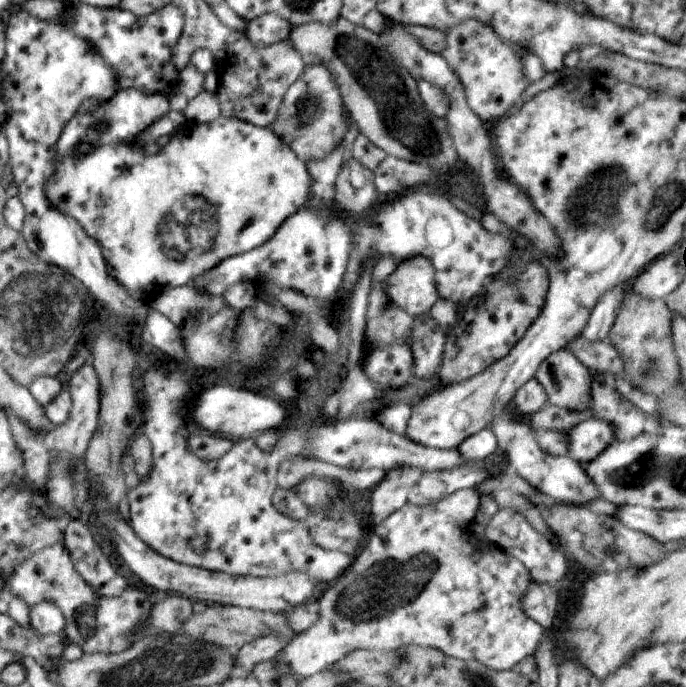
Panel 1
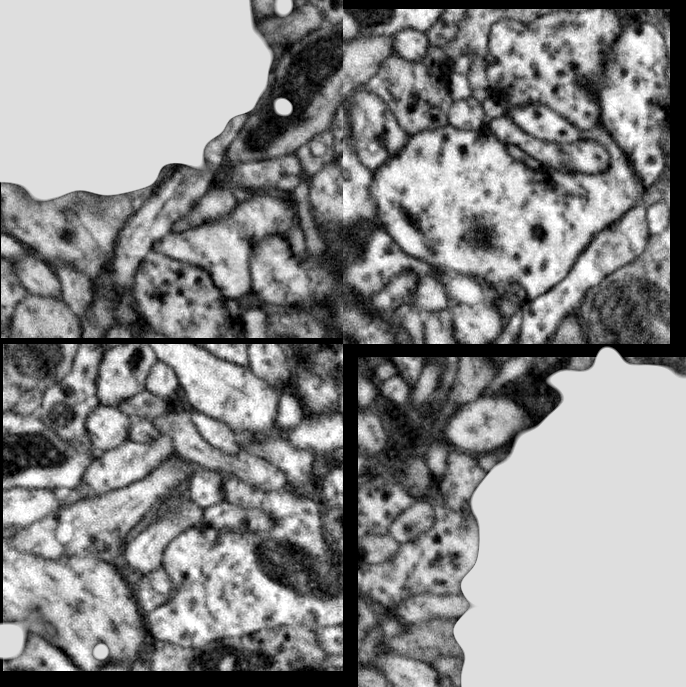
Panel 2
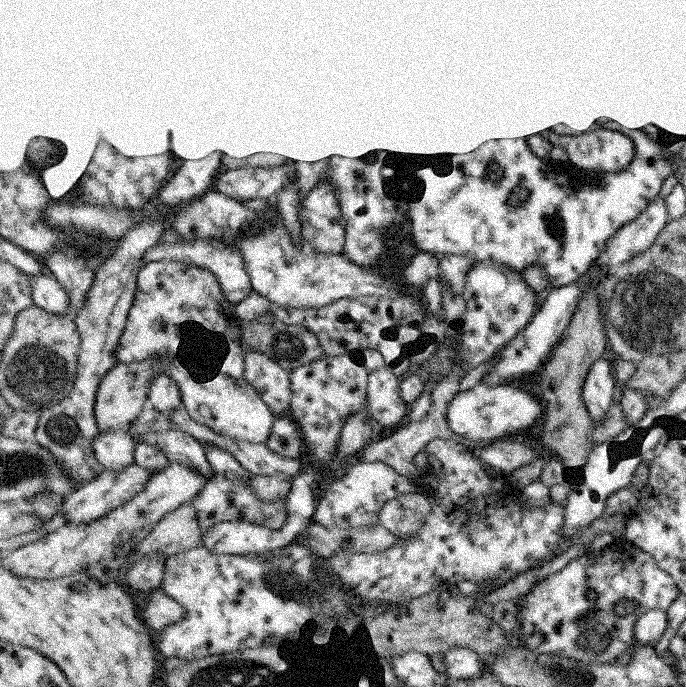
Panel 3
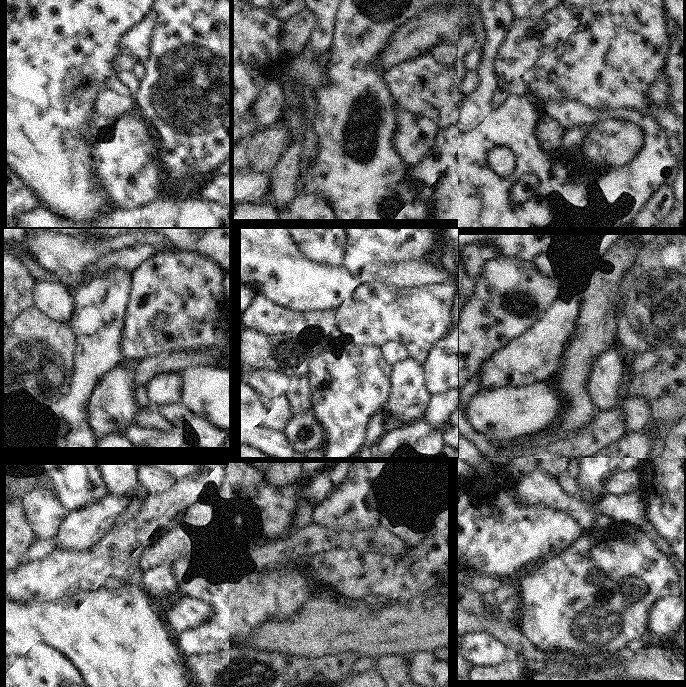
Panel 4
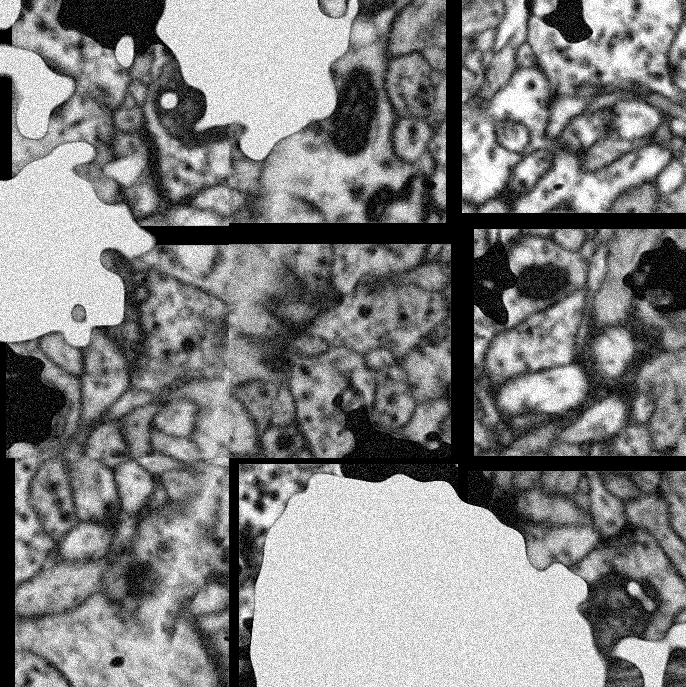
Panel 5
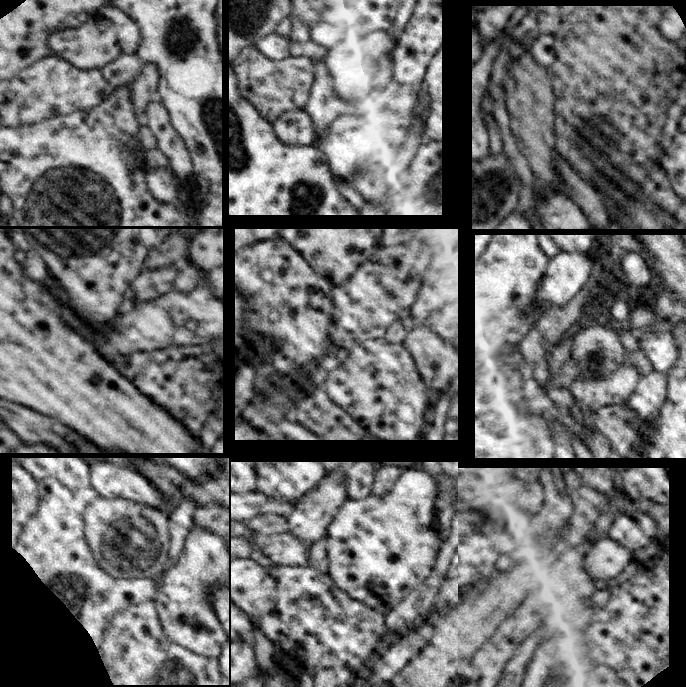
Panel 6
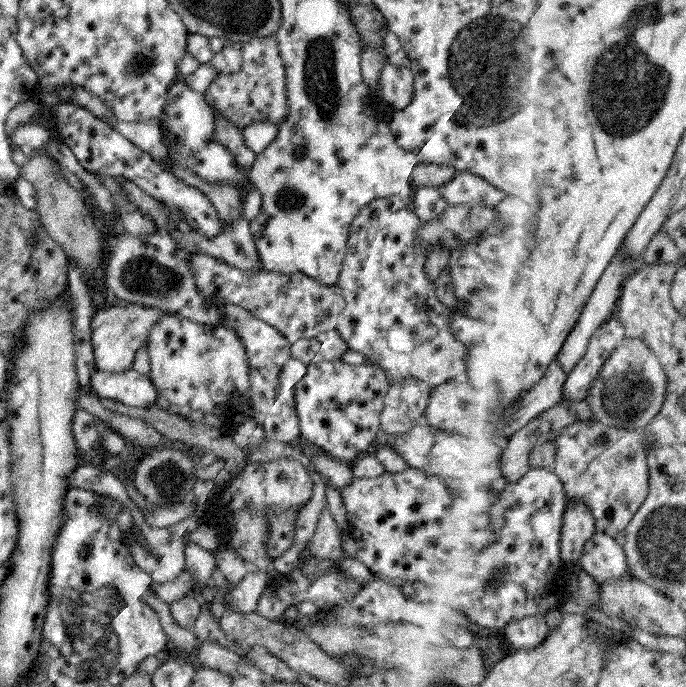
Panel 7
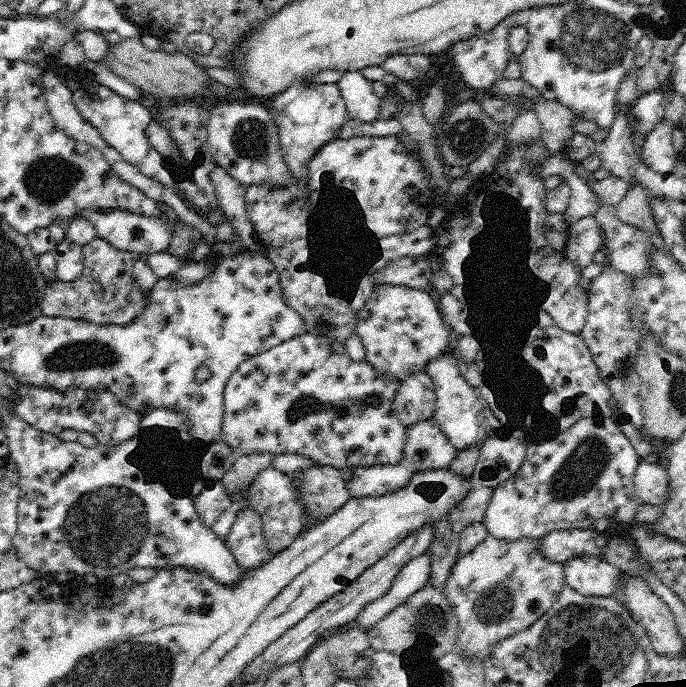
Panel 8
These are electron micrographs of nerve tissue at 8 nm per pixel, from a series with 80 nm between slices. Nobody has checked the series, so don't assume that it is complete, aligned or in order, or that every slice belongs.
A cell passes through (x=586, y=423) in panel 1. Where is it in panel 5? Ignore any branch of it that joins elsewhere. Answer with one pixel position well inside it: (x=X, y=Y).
(x=136, y=484)

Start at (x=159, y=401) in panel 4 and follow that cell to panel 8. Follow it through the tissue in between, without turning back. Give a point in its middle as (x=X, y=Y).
(x=375, y=479)

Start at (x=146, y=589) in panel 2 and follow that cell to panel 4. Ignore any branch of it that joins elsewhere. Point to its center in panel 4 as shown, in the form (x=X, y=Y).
(x=190, y=613)

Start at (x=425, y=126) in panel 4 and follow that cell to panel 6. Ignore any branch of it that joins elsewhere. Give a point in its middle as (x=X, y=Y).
(x=297, y=127)

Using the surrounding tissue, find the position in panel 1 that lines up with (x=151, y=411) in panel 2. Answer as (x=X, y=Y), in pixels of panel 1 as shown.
(x=537, y=427)

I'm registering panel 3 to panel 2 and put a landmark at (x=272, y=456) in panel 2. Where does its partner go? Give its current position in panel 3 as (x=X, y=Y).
(x=269, y=472)

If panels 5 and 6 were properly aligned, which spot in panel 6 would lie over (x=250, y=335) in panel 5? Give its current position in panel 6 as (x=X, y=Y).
(x=273, y=360)

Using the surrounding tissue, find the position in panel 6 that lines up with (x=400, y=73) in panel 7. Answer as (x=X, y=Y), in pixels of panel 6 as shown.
(x=157, y=168)

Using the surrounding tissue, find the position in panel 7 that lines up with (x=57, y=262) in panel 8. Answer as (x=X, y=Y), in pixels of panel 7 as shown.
(x=221, y=58)

